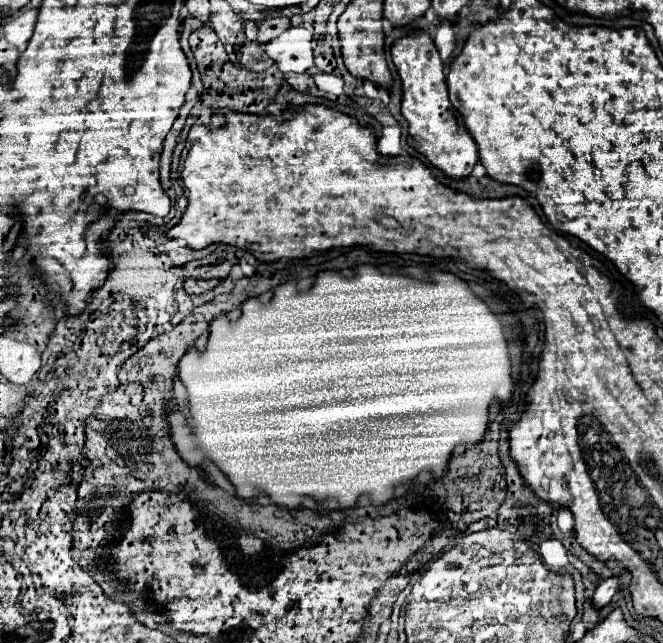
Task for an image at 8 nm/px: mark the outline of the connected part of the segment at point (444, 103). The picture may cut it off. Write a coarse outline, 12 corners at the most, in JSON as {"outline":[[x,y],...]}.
{"outline":[[425,31],[391,59],[403,83],[409,145],[449,179],[465,179],[477,145],[449,101]]}

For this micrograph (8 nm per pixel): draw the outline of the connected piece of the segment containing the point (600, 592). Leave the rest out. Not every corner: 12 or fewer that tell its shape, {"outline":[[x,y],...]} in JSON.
{"outline":[[617,577],[603,579],[593,595],[593,607],[611,603],[619,587]]}

